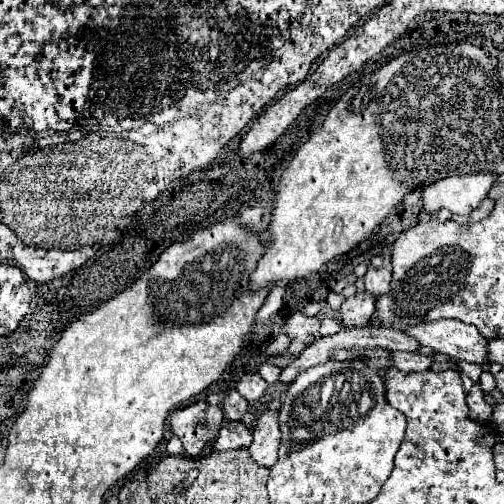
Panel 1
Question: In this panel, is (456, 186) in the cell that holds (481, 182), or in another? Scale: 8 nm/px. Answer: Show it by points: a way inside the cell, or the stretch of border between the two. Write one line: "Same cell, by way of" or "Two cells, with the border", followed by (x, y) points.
Same cell, by way of (468, 186)

